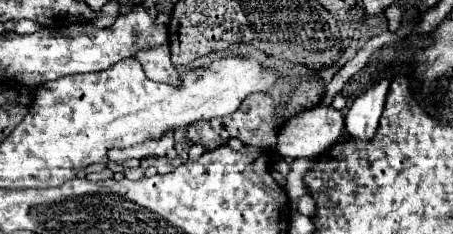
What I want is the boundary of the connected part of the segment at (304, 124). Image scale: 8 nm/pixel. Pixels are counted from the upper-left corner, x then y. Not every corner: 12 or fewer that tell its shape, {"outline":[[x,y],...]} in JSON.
{"outline":[[316,105],[286,121],[282,157],[318,157],[344,129],[340,111]]}

